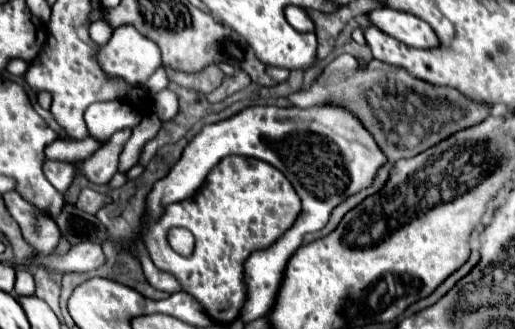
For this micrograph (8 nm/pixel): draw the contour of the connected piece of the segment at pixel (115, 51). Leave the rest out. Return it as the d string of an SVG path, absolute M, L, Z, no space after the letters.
M119 26L111 40L101 46L99 64L109 76L125 78L129 84L143 86L149 76L161 66L159 48L151 38L145 38L137 28Z

